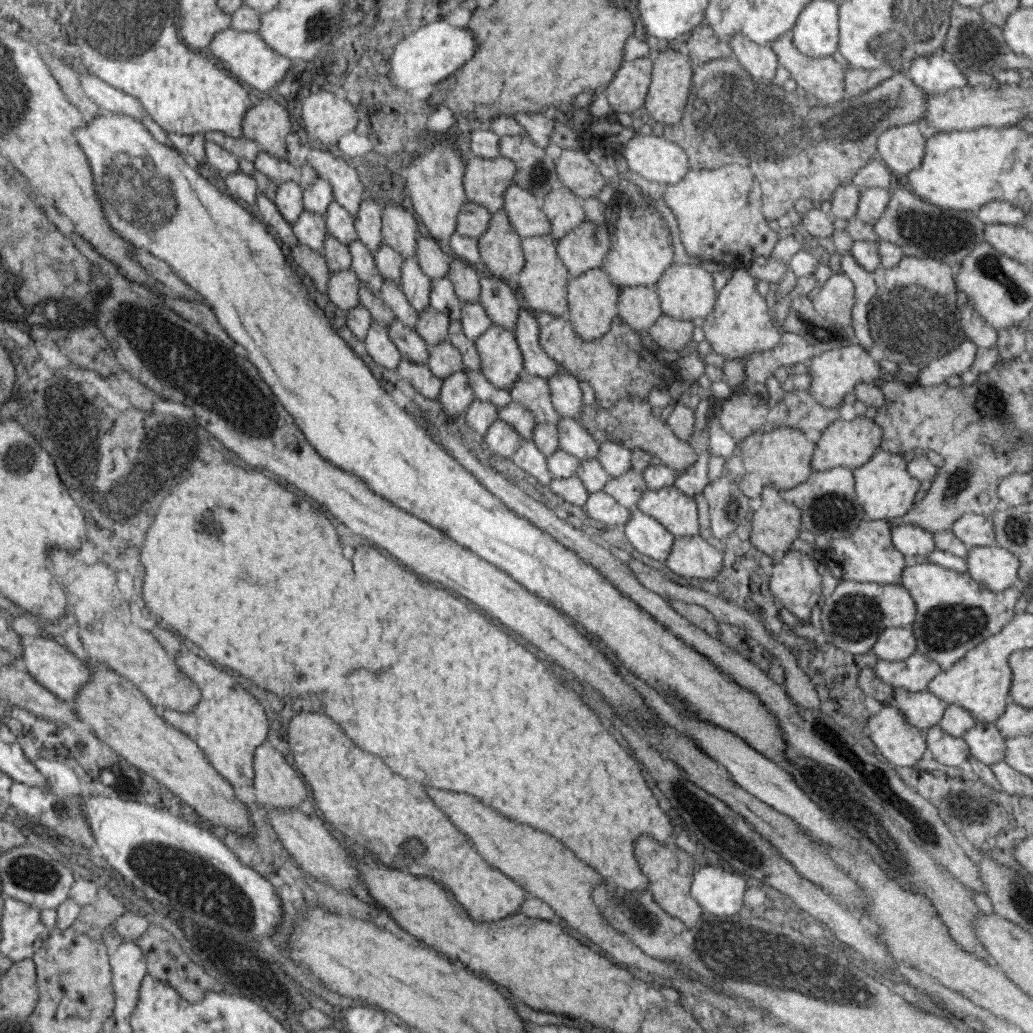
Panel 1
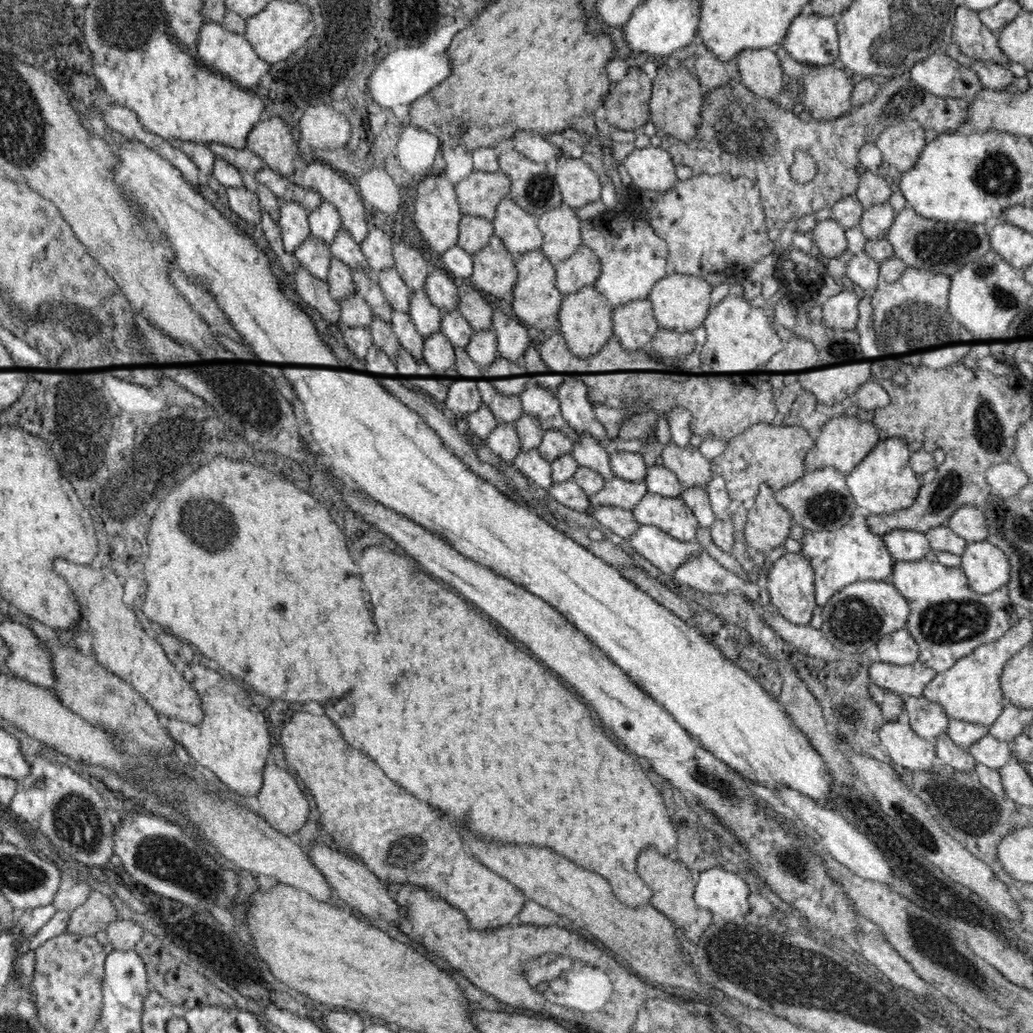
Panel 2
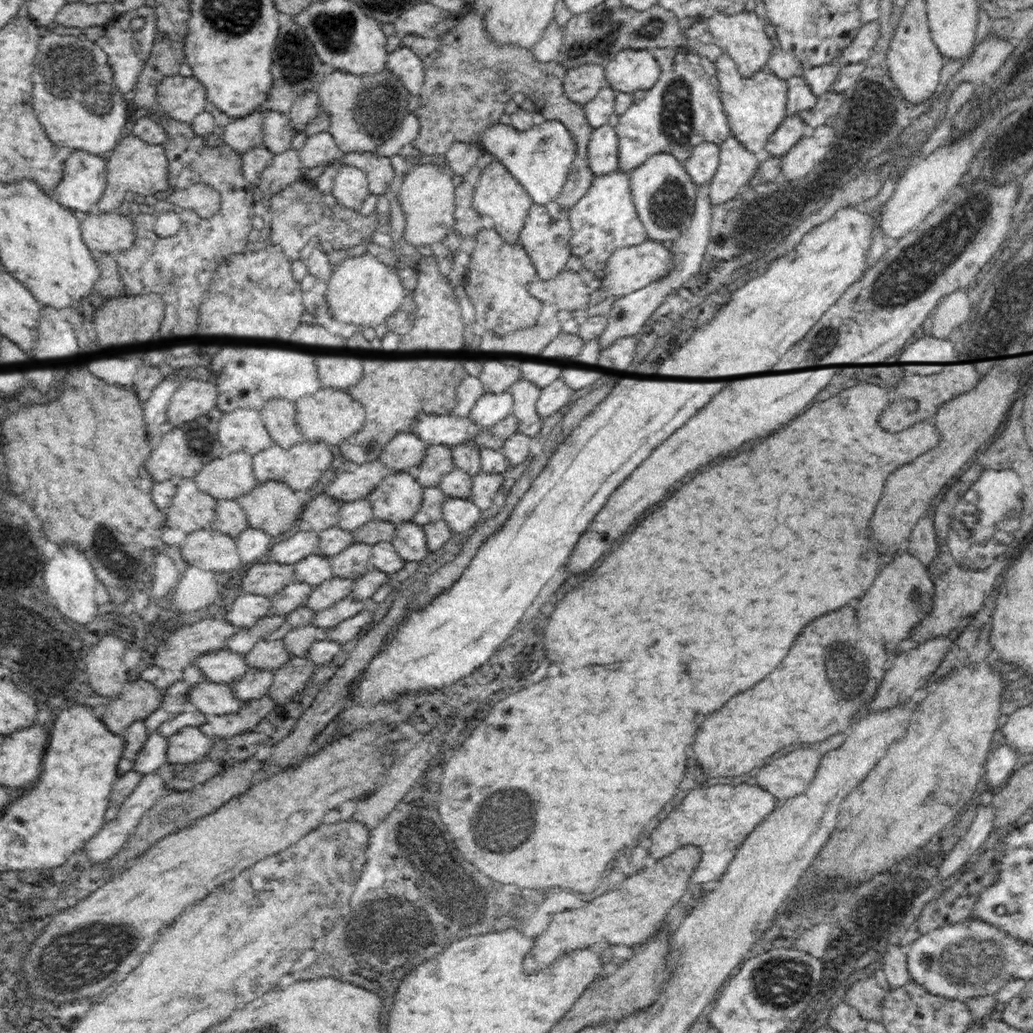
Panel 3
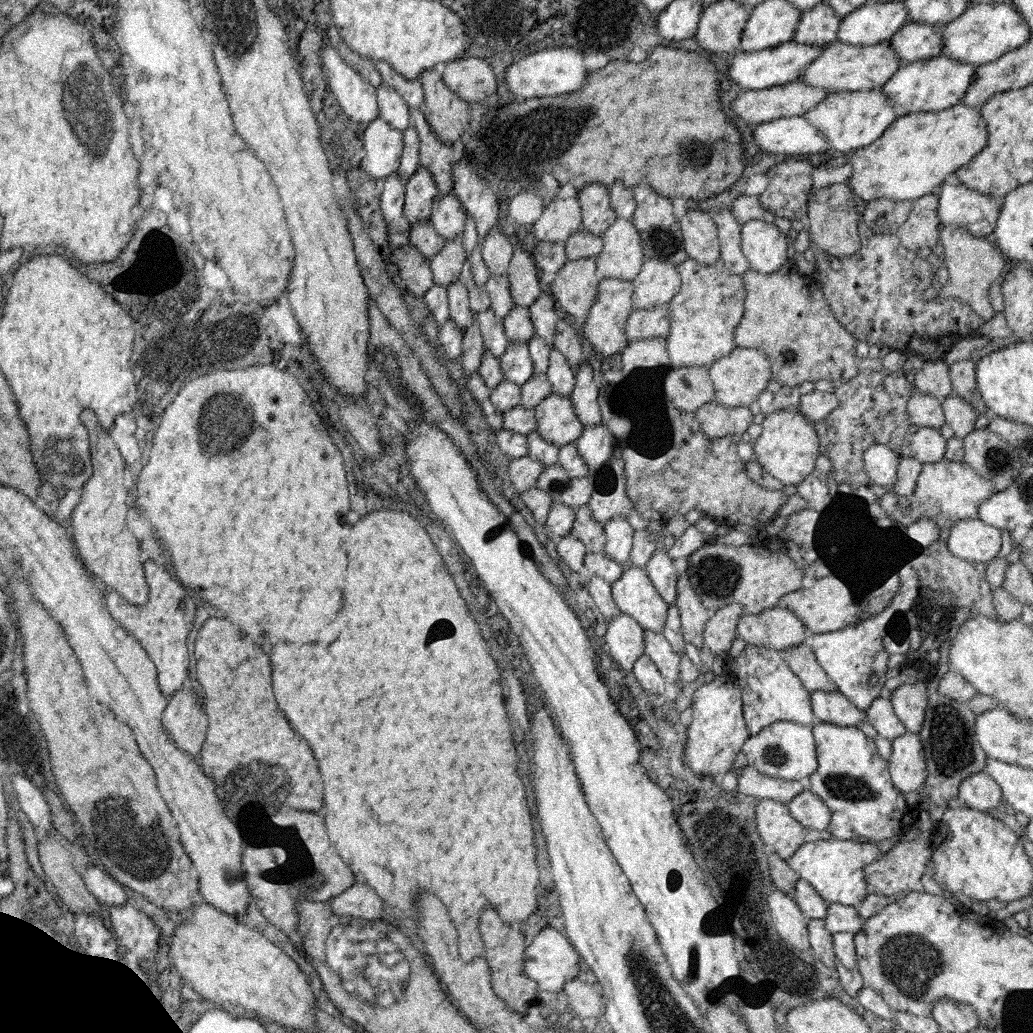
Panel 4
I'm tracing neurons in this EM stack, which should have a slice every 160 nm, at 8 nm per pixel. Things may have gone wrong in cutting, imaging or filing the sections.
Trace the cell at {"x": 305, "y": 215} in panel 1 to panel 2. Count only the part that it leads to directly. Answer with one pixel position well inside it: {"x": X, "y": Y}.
{"x": 314, "y": 254}

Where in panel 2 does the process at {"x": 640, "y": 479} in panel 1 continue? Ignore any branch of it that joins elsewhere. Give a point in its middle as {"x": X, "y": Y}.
{"x": 619, "y": 492}

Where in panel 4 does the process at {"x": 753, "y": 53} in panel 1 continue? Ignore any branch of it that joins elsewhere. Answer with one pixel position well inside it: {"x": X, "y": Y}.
{"x": 922, "y": 228}

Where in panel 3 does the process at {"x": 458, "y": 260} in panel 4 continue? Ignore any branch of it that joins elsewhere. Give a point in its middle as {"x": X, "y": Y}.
{"x": 270, "y": 654}

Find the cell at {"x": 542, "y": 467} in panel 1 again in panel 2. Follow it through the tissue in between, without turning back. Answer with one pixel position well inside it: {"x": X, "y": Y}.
{"x": 531, "y": 463}

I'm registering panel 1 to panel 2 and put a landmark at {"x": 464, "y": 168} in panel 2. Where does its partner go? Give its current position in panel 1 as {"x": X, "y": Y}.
{"x": 464, "y": 161}

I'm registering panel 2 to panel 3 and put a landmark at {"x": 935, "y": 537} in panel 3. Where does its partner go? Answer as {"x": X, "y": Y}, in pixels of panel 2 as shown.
{"x": 540, "y": 933}

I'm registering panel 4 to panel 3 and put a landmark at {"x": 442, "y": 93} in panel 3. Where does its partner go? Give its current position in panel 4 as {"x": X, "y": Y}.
{"x": 949, "y": 572}

